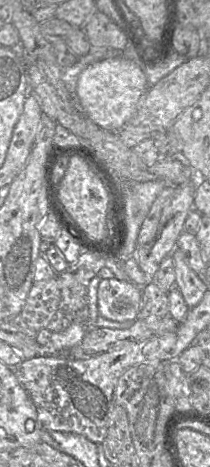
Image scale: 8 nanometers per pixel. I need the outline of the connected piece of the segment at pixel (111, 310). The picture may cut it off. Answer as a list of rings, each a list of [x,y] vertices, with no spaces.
[[[115,278],[101,279],[97,287],[97,309],[106,319],[134,321],[141,309],[141,287]]]

